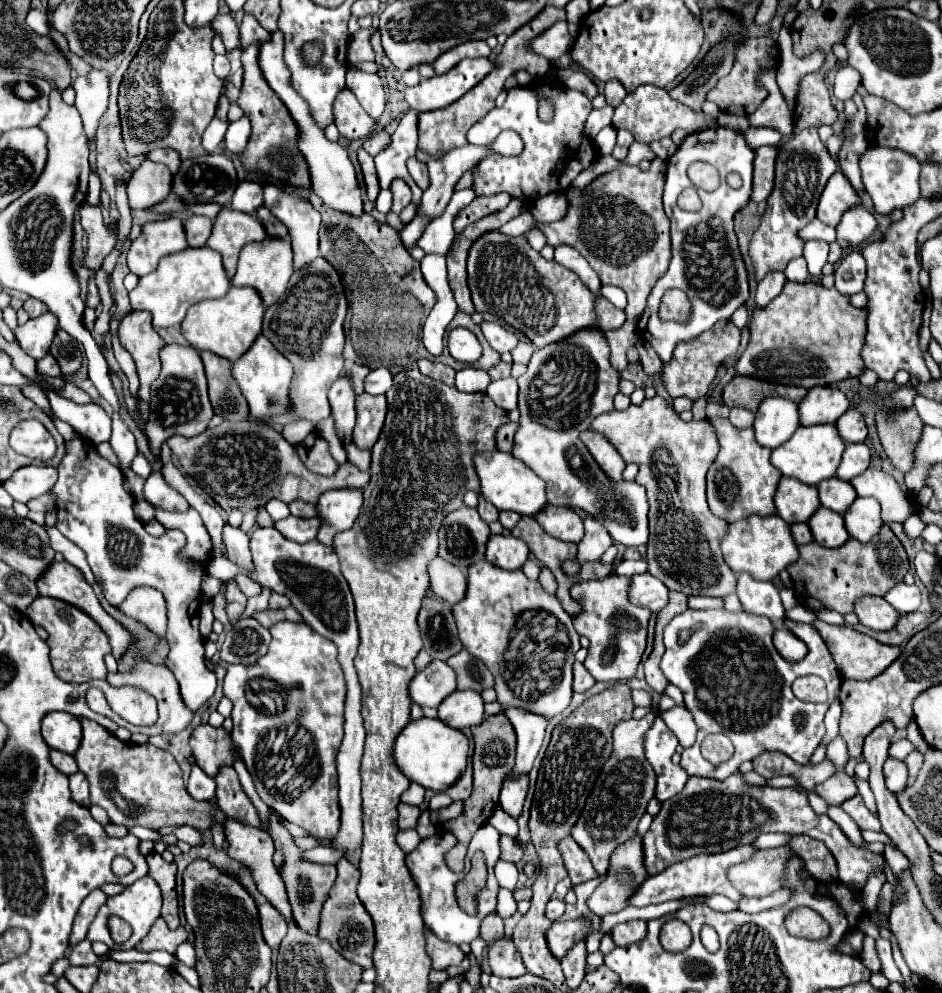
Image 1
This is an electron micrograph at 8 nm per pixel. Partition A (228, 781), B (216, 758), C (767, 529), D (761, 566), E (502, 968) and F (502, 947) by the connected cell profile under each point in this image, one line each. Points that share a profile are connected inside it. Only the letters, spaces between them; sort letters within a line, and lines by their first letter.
A
B
C D
E F

